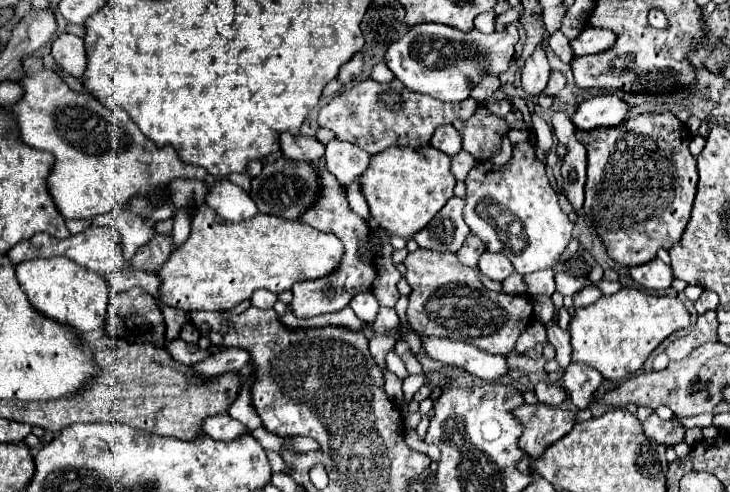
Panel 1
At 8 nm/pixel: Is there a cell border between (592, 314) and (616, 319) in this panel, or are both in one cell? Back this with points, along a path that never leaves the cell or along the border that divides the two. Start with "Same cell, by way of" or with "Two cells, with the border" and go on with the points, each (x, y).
Same cell, by way of (607, 324)

